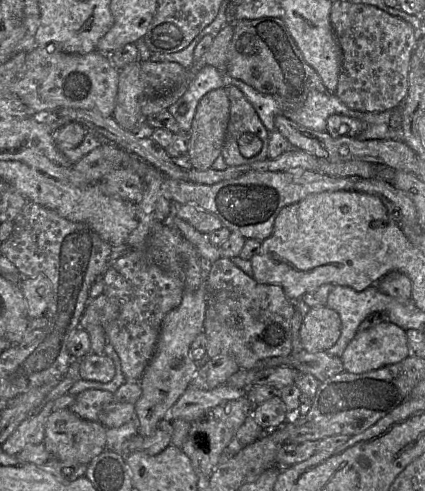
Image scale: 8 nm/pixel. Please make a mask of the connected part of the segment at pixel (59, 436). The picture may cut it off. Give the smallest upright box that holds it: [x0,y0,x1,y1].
[43,409,107,465]

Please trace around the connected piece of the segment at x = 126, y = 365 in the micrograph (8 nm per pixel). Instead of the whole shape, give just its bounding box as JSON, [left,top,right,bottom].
[102,249,184,381]

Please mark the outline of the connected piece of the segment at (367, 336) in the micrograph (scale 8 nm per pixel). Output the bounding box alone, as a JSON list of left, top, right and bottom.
[344,322,409,374]

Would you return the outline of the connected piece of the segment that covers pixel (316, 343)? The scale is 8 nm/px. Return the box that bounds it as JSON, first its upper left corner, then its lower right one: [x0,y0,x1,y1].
[300,305,340,353]

